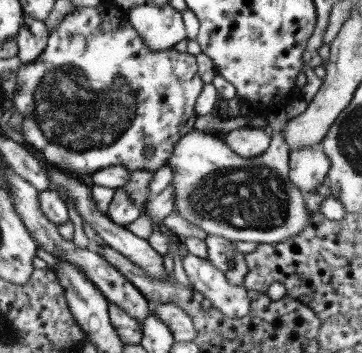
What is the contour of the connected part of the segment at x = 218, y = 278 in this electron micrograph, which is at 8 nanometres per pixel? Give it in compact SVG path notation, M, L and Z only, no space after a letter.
M184 254L182 267L192 287L205 296L207 304L215 307L222 315L229 318L245 318L251 315L251 301L247 297L247 289L244 286L231 285L219 267L215 267L208 259L201 259L193 254Z

